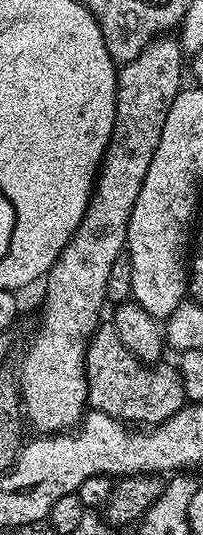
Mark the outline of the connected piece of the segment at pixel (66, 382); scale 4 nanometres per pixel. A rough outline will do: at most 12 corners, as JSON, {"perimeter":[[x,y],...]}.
{"perimeter":[[171,35],[118,70],[91,202],[19,373],[36,434],[88,412],[87,345],[184,88]]}

